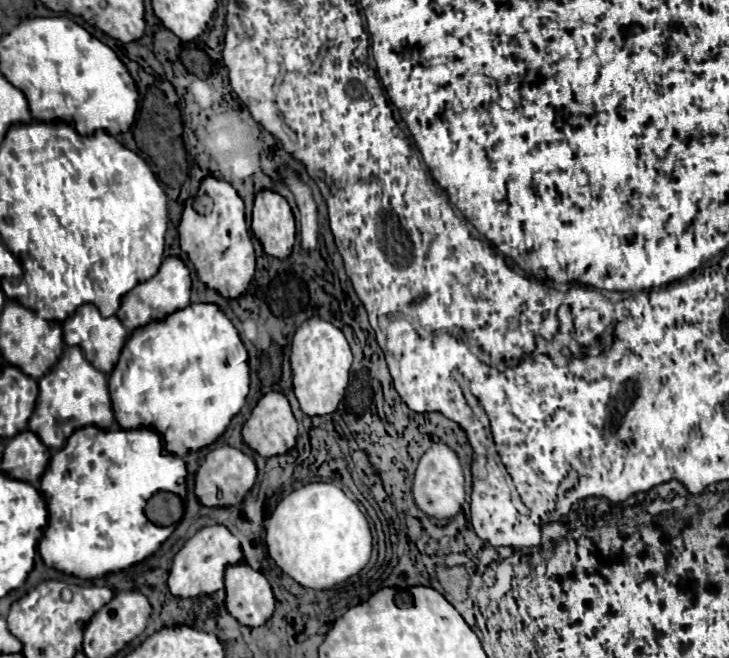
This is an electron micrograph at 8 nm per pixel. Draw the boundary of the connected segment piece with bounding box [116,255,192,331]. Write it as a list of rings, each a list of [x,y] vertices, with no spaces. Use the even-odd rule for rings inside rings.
[[[168,255],[164,257],[158,273],[152,279],[138,283],[132,291],[128,291],[122,297],[122,305],[116,317],[124,323],[128,331],[134,331],[138,327],[144,327],[144,323],[150,323],[152,319],[164,319],[164,315],[170,315],[172,311],[178,311],[180,307],[190,305],[190,289],[192,289],[192,281],[190,281],[188,267],[184,265],[182,259]]]

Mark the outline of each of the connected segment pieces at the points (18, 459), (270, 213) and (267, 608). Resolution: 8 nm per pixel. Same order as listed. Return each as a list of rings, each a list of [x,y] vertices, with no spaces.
[[[22,431],[8,439],[2,459],[2,471],[12,479],[38,485],[48,461],[50,449],[32,431]]]
[[[260,191],[254,201],[252,231],[268,255],[286,259],[296,239],[294,215],[288,201],[274,191]]]
[[[246,563],[226,571],[226,607],[230,615],[248,627],[264,625],[274,613],[274,593],[266,577]]]

